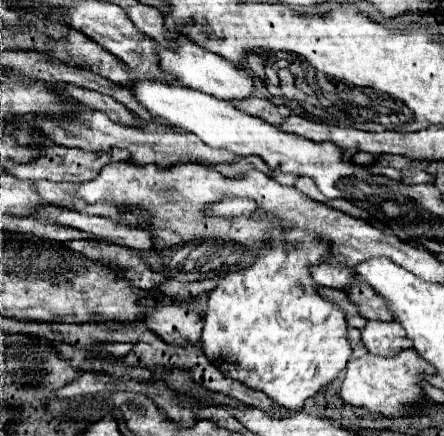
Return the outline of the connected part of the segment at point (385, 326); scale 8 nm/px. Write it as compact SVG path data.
M366 321L362 329L362 343L370 353L394 355L400 349L410 349L408 337L398 321Z

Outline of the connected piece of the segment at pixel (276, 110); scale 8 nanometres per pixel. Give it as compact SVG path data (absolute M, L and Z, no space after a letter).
M248 97L248 99L236 99L232 101L234 107L238 107L240 111L248 113L248 115L254 115L266 123L272 123L272 125L278 125L284 121L284 117L290 115L290 109L284 109L284 107L276 107L272 105L270 101L266 99L260 99L260 97Z

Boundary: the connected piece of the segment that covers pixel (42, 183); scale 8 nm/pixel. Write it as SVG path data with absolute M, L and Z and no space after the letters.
M40 179L40 181L34 181L34 191L44 197L44 201L54 201L54 203L64 203L72 189L76 189L76 183L52 183L48 179Z

